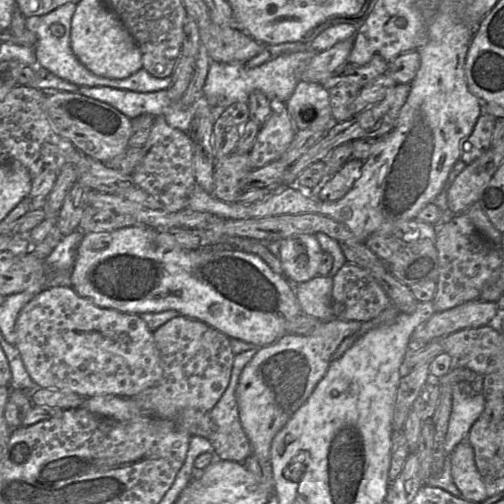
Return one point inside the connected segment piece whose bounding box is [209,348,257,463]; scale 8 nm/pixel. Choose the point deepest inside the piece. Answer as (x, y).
(228, 438)

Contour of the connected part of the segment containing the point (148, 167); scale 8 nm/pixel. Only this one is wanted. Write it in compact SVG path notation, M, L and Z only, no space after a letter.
M157 116L153 120L144 149L145 155L142 161L129 175L133 183L157 199L169 212L178 213L186 209L195 186L194 147L188 132L171 127L166 122L165 116Z

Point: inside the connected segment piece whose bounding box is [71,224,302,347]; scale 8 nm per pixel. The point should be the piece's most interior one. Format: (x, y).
(135, 270)

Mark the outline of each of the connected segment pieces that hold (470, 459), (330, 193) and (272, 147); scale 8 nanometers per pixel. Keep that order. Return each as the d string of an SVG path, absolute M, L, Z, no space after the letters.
M467 440L461 441L451 452L449 460L451 476L460 496L468 501L483 502L487 493L475 463L471 444Z
M348 160L332 177L328 177L314 196L321 202L334 203L343 198L361 175L362 161Z
M271 99L270 107L271 115L260 126L255 143L249 153L251 170L264 167L280 159L295 138L296 131L284 102Z

